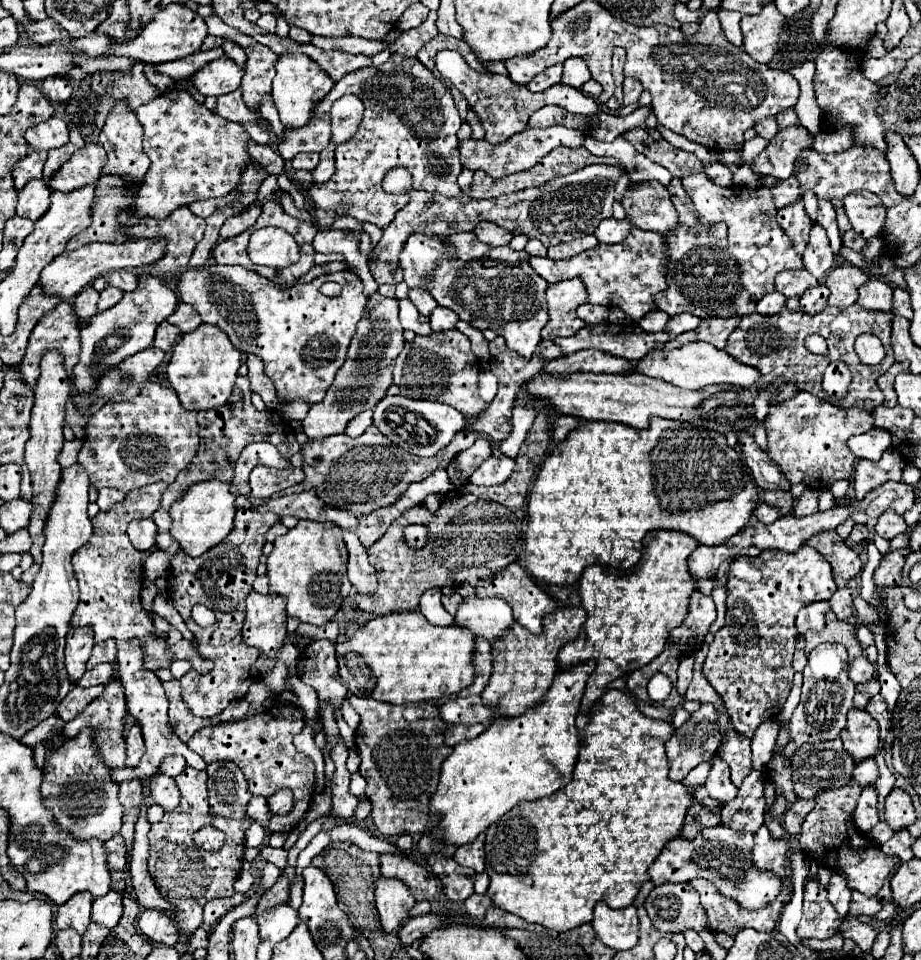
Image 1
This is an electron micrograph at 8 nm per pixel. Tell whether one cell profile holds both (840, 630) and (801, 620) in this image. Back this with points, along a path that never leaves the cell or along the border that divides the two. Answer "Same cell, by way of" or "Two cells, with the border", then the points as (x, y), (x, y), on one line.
Two cells, with the border (805, 635), (807, 632), (810, 632), (811, 630), (822, 630), (826, 624), (826, 613), (831, 610)

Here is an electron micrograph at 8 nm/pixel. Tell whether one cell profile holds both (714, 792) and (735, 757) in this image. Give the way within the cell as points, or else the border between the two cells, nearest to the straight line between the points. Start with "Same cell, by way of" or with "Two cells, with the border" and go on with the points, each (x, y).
Two cells, with the border (719, 756), (728, 763), (730, 779), (739, 788)

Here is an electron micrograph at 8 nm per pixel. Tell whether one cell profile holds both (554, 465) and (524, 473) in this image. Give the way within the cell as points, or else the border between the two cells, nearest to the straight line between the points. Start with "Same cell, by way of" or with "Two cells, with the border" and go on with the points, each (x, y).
Two cells, with the border (524, 528), (530, 488), (533, 486), (540, 465), (545, 461), (547, 452), (549, 452), (550, 447), (553, 445)

